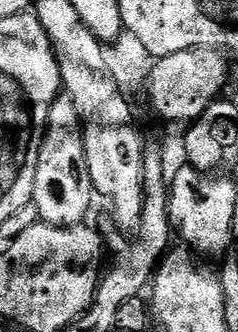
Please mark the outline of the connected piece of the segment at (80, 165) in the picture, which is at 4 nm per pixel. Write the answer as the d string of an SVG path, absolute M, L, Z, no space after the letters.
M60 93L49 109L46 127L42 128L35 155L33 202L40 220L54 227L77 227L84 222L91 207L93 188L89 165L86 164L82 123L78 119L73 98Z

